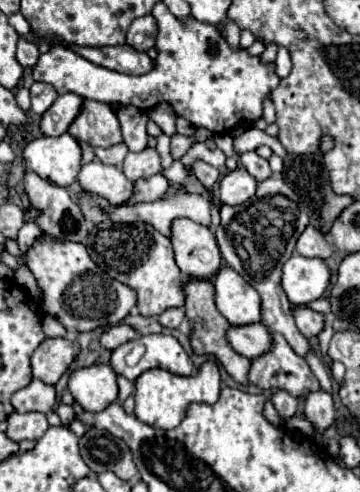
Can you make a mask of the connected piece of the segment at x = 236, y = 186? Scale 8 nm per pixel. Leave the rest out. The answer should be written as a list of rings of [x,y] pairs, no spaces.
[[[234,169],[220,179],[220,201],[230,207],[246,203],[256,193],[256,179],[246,169]]]

